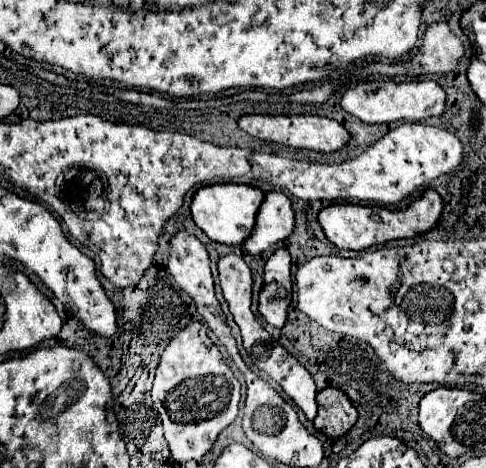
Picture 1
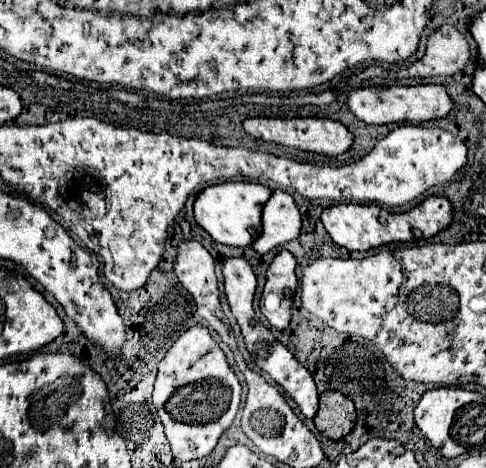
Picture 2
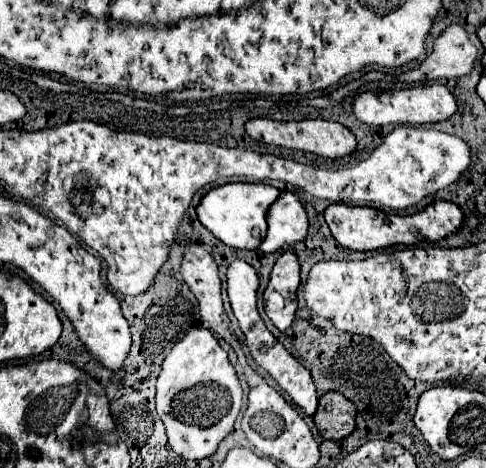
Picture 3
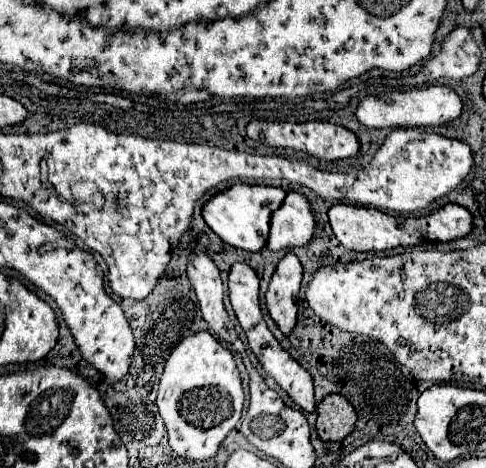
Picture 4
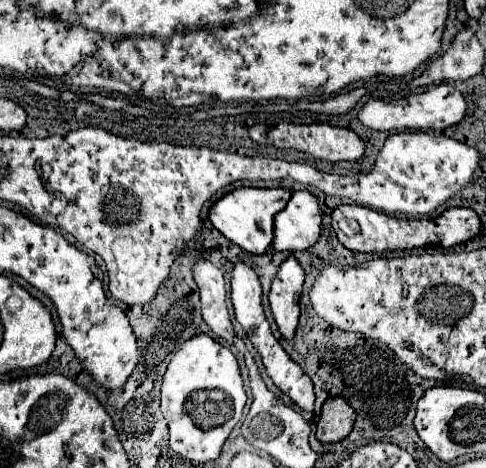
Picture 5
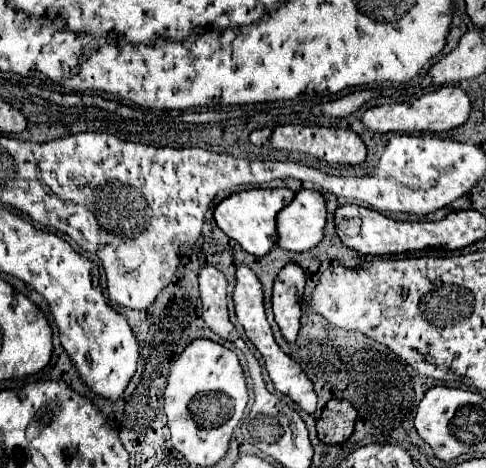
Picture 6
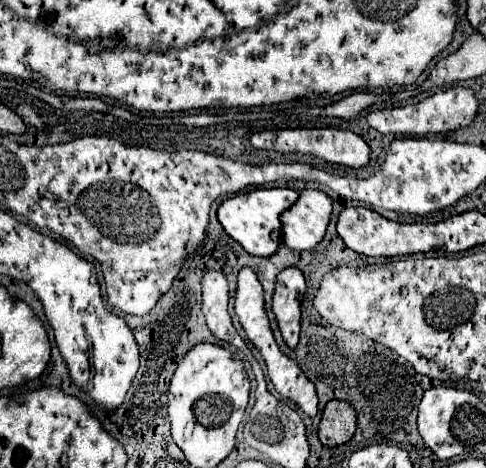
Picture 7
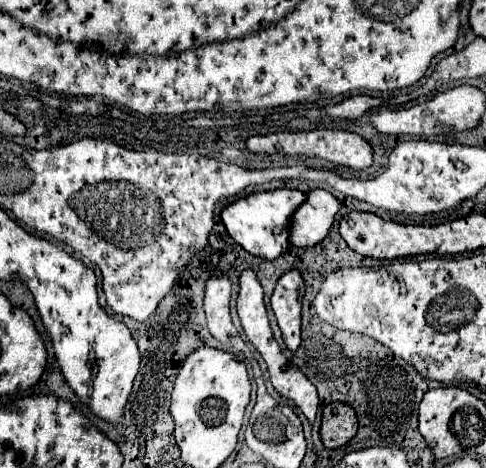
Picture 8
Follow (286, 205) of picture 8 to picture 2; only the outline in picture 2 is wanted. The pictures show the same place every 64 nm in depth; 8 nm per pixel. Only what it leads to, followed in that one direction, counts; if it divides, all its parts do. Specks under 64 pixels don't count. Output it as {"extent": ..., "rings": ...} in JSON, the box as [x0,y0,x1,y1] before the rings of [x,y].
{"extent":[194,182,272,248],"rings":[[[226,182],[208,186],[194,200],[194,220],[212,236],[212,240],[226,246],[246,248],[262,230],[260,216],[270,194],[272,192],[266,186],[252,182]]]}

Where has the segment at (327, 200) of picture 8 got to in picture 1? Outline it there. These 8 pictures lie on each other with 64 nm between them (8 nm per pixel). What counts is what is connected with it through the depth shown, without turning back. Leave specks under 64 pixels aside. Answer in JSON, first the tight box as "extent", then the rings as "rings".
{"extent":[242,192,294,254],"rings":[[[268,192],[264,196],[262,206],[256,214],[254,232],[250,232],[248,240],[242,248],[250,254],[262,254],[272,244],[282,242],[294,230],[294,210],[282,192]]]}

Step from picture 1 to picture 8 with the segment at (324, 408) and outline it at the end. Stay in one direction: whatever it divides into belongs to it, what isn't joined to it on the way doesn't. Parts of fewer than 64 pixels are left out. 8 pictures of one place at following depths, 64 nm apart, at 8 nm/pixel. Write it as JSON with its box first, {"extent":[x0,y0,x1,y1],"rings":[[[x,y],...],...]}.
{"extent":[320,402,358,448],"rings":[[[332,402],[324,408],[320,438],[326,448],[344,446],[358,430],[358,420],[348,404]]]}

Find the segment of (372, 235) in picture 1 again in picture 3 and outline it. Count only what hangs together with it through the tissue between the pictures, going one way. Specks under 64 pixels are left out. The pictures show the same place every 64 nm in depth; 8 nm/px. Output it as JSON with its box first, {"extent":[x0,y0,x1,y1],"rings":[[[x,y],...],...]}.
{"extent":[324,202,464,250],"rings":[[[432,202],[424,210],[408,214],[408,216],[398,216],[398,214],[384,214],[382,210],[370,208],[370,206],[348,206],[348,204],[332,204],[324,210],[324,220],[336,238],[336,242],[344,248],[350,250],[378,250],[386,248],[392,244],[416,244],[416,238],[422,236],[426,240],[440,240],[452,232],[456,232],[462,226],[464,214],[454,202]]]}

